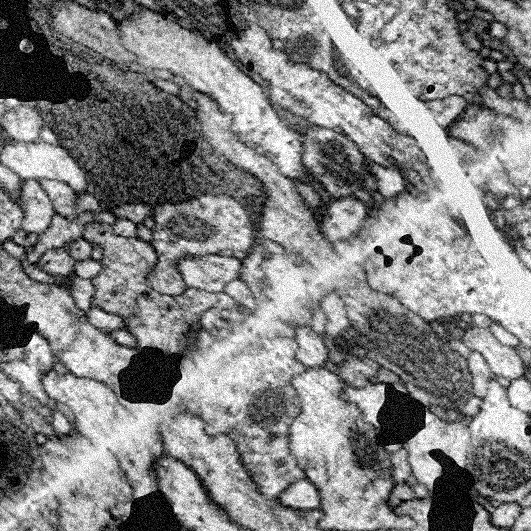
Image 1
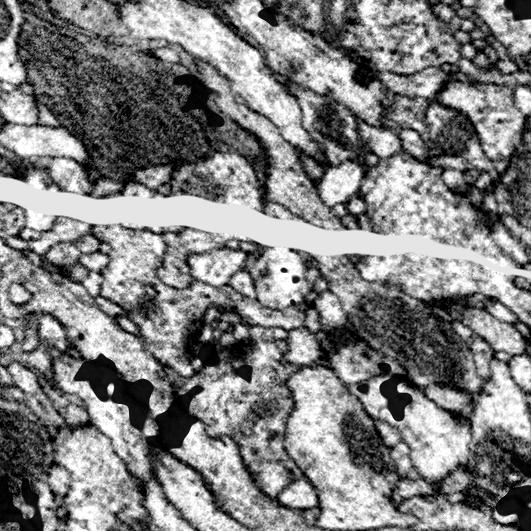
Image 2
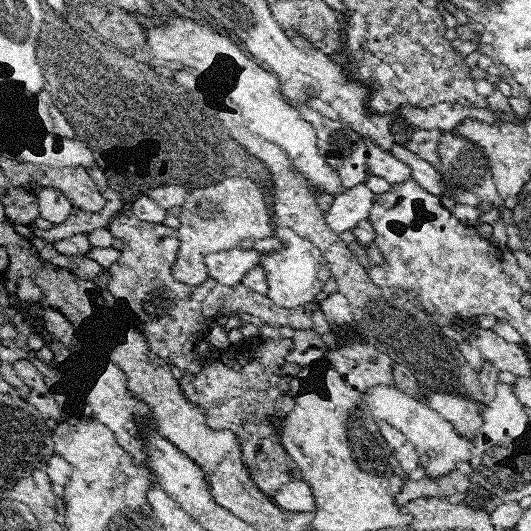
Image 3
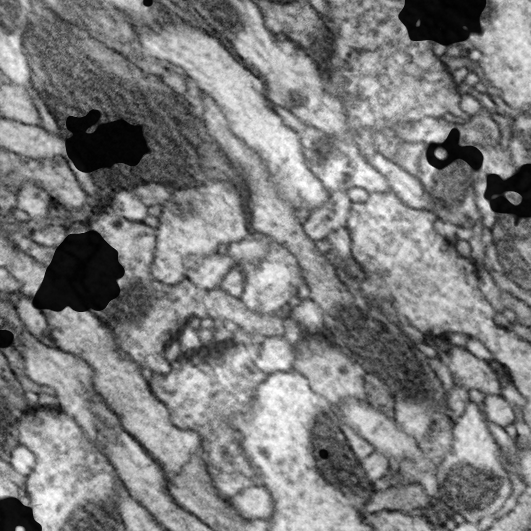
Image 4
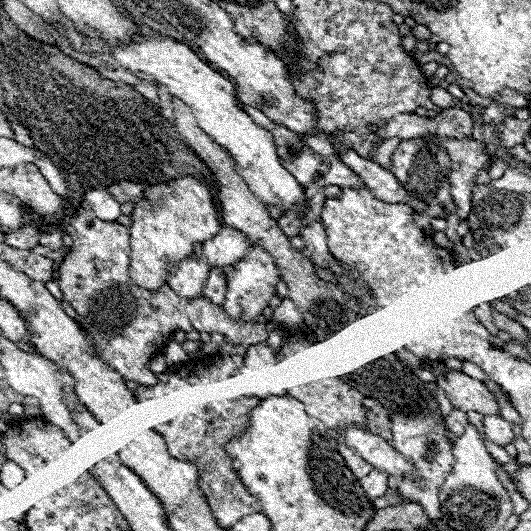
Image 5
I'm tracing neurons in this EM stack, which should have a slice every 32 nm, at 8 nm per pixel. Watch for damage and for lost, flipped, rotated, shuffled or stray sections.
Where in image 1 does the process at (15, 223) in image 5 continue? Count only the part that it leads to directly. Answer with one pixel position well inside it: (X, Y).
(37, 214)

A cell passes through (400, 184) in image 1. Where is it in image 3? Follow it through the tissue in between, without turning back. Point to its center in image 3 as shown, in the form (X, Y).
(380, 164)

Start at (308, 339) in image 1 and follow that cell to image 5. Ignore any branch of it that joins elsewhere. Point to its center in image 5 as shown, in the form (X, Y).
(260, 361)

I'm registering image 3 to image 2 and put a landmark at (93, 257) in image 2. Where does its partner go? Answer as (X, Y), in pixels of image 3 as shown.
(105, 251)

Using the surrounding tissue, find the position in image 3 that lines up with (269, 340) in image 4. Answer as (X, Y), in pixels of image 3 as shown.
(297, 335)

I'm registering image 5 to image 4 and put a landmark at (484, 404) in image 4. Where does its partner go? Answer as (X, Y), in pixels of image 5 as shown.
(482, 424)

